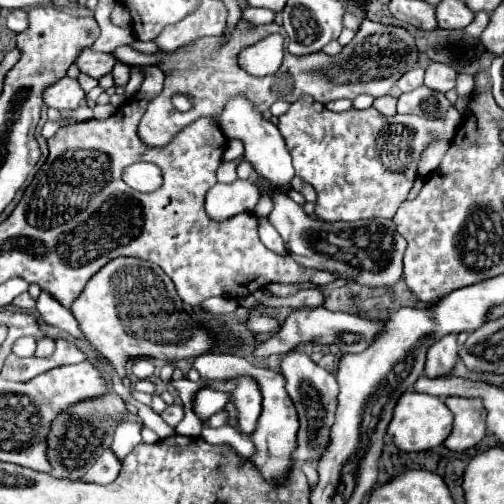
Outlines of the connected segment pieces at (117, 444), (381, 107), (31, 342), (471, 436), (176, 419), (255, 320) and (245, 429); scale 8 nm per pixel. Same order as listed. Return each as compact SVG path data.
M125 418L117 422L111 450L117 454L119 460L123 460L141 442L141 426L143 424L137 418Z
M383 96L383 98L377 98L373 102L373 108L379 110L381 114L385 114L385 116L395 116L395 104L397 104L397 98Z
M22 337L13 346L13 353L19 357L34 356L36 349L36 340L33 337Z
M449 396L445 398L445 406L453 412L453 432L445 440L445 448L453 452L463 452L467 448L477 446L487 436L487 410L481 398L463 398L463 396Z
M179 404L167 406L167 408L163 410L163 414L161 414L161 418L163 418L171 428L175 428L175 426L183 420L183 416L185 416L185 412L183 412L183 406L179 406Z
M251 314L249 316L249 328L257 334L267 334L267 332L273 332L275 328L279 328L279 322L275 318L269 318L269 316Z
M241 376L233 396L239 412L239 428L243 434L251 434L261 414L261 400L263 400L261 388L257 388L255 378Z

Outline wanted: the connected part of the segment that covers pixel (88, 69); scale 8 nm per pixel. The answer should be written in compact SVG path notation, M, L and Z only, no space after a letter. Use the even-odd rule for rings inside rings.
M83 48L75 62L83 74L89 74L91 78L101 78L113 70L115 58L105 52L93 52L91 48Z

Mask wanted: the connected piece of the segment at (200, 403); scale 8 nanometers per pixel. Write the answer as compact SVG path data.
M201 388L193 398L193 412L201 420L201 424L205 424L213 414L223 410L227 400L229 400L229 394L225 394L225 392L215 392L211 388Z

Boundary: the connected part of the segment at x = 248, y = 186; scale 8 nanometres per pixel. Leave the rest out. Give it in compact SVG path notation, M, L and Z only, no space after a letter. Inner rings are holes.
M251 180L215 184L207 192L205 212L211 220L229 220L241 212L253 212L259 202L259 190Z

